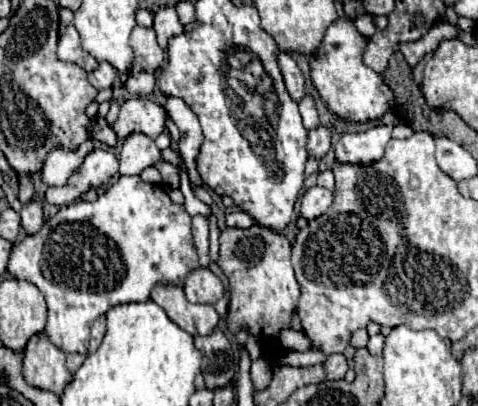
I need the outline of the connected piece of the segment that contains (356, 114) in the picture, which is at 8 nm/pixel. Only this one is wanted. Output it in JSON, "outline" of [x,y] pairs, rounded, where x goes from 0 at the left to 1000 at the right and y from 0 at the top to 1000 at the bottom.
{"outline":[[[707,44],[686,64],[669,118],[657,133],[661,148],[653,153],[653,202],[665,217],[674,246],[695,276],[741,300],[787,296],[799,286],[799,276],[812,276],[824,251],[816,217],[803,212],[803,192],[757,158],[762,118],[766,94],[741,74],[741,59]]]}

